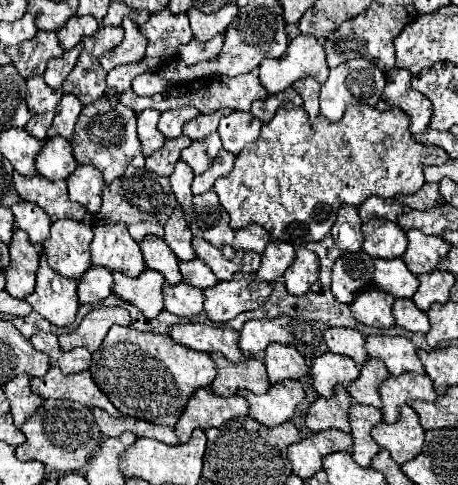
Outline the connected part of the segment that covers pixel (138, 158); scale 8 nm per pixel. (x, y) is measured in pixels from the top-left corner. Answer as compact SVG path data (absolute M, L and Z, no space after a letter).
M99 97L99 101L85 105L77 119L75 133L71 137L75 161L85 165L95 165L103 173L105 183L111 183L113 179L121 177L129 165L143 167L145 157L141 153L141 143L135 131L135 117L137 115L133 113L133 109L127 109L121 103L111 105L107 97Z

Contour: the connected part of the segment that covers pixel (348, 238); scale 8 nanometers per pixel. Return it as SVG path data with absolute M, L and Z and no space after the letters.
M341 205L339 213L337 213L337 221L331 229L333 241L335 245L343 251L343 253L355 253L361 249L363 245L363 233L361 233L361 217L357 207L353 205Z

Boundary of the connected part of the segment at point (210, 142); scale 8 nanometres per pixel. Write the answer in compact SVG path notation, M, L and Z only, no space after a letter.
M215 131L211 133L211 137L207 137L207 141L193 141L187 149L183 149L181 161L185 161L195 175L199 175L211 165L219 149L221 149L221 139L219 139L219 133Z

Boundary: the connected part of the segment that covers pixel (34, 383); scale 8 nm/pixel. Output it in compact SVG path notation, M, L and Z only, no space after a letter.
M51 367L45 377L31 379L31 391L43 399L47 397L69 399L69 401L83 403L87 407L99 407L113 417L121 415L117 407L107 399L107 395L103 395L101 389L93 383L89 371L75 373L75 375L63 375L59 367Z

